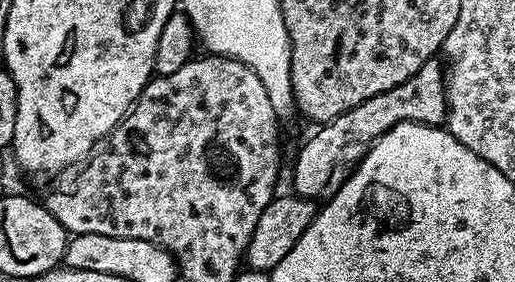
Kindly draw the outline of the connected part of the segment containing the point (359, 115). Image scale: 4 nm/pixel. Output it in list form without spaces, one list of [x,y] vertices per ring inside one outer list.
[[[438,58],[430,59],[409,81],[385,93],[377,93],[377,97],[369,97],[369,101],[357,105],[357,109],[349,109],[349,113],[341,113],[341,117],[322,124],[295,159],[294,194],[312,201],[331,199],[359,166],[367,150],[386,131],[398,123],[442,124],[447,118],[447,89],[445,71],[439,68],[439,62]]]

